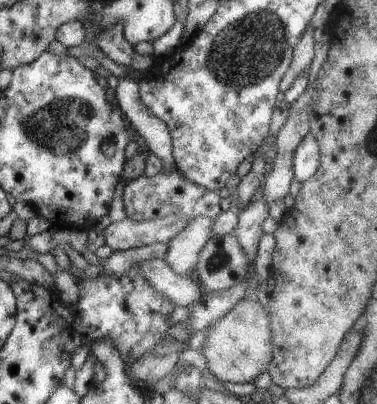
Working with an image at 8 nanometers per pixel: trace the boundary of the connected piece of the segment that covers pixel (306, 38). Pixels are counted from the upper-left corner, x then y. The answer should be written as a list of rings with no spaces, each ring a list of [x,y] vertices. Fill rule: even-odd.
[[[306,28],[294,44],[290,65],[283,73],[282,79],[279,81],[279,91],[287,90],[293,80],[309,67],[313,58],[313,37],[311,28]]]

